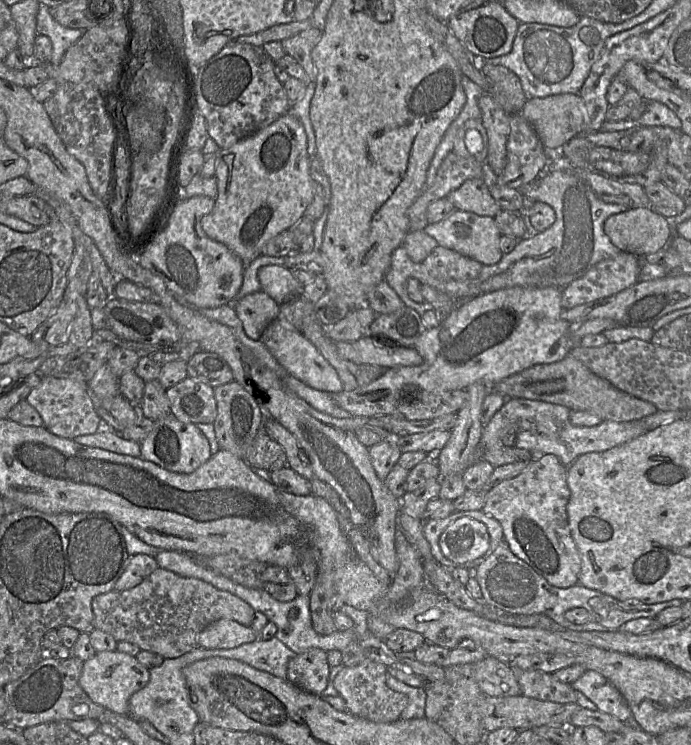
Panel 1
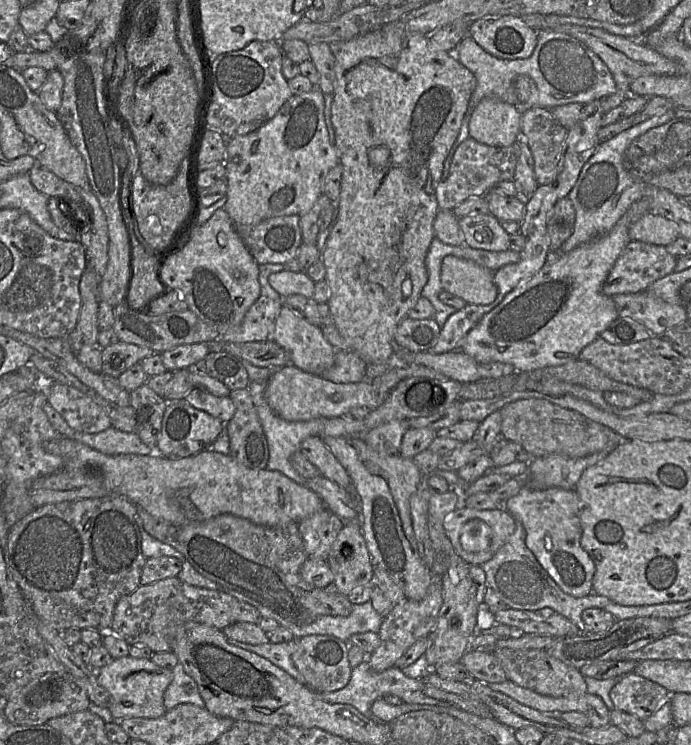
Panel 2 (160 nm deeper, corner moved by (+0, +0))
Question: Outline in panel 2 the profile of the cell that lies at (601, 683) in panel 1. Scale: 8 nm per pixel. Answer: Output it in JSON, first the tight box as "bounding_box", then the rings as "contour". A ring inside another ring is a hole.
{"bounding_box":[610,672,670,721],"contour":[[[632,672],[620,677],[610,691],[614,709],[632,714],[642,721],[670,695],[666,688]]]}

